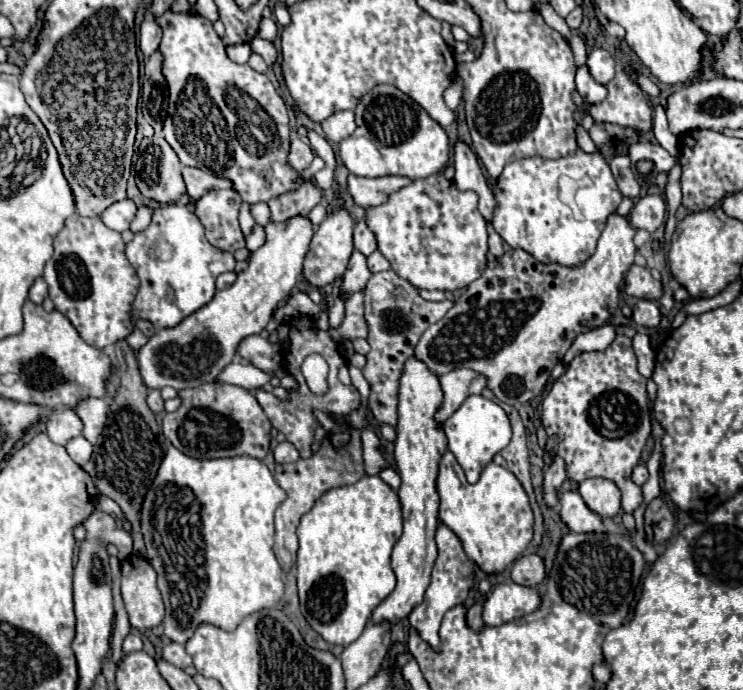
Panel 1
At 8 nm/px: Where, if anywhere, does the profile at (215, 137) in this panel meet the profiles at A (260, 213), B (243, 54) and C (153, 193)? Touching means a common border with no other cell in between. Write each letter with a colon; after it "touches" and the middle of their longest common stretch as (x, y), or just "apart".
A: touches (259, 201)
B: touches (232, 59)
C: touches (172, 148)

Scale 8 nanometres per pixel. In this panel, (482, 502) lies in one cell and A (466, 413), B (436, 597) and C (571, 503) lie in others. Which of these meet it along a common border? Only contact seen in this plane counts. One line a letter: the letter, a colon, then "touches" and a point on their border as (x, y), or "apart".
A: touches (463, 469)
B: touches (459, 541)
C: apart

